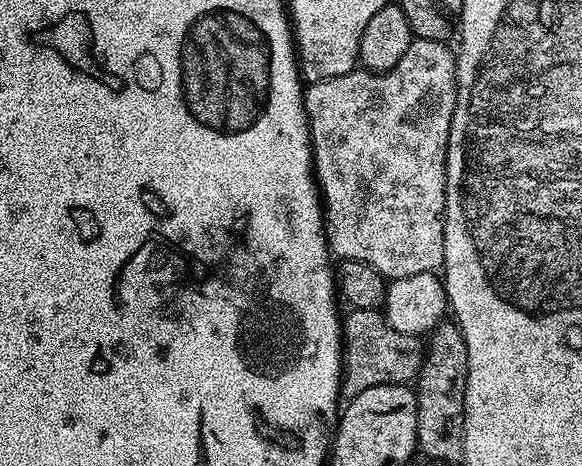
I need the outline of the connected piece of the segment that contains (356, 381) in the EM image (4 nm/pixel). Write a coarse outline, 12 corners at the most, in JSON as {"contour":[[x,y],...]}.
{"contour":[[379,310],[342,319],[342,391],[411,384],[424,347]]}

